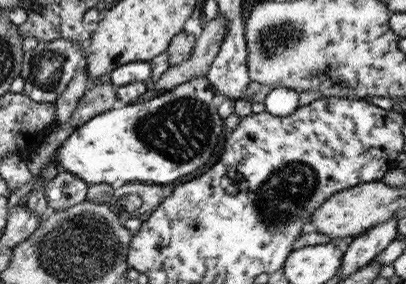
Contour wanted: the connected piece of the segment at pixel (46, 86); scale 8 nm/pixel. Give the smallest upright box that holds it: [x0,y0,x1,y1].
[20,40,87,104]

